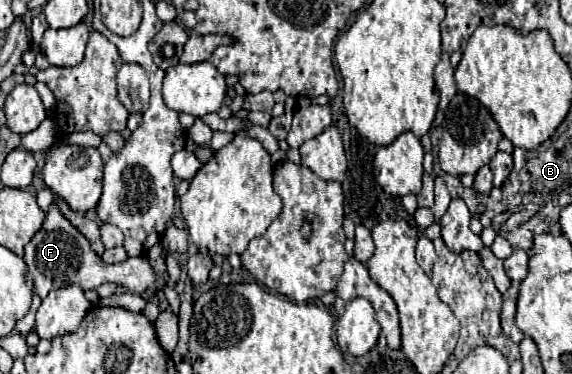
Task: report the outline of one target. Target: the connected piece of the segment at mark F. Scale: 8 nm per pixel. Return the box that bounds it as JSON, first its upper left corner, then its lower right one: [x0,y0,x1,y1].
[24,202,154,298]

